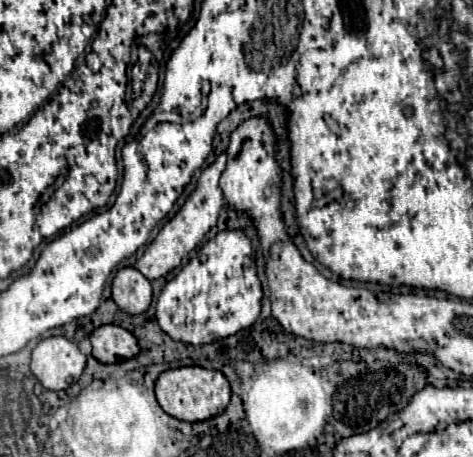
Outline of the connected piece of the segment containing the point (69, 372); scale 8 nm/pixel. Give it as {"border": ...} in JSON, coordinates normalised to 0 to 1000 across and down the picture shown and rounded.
{"border":[[[125,735],[87,744],[66,779],[66,818],[99,853],[137,853],[171,827],[184,779],[163,753]]]}

